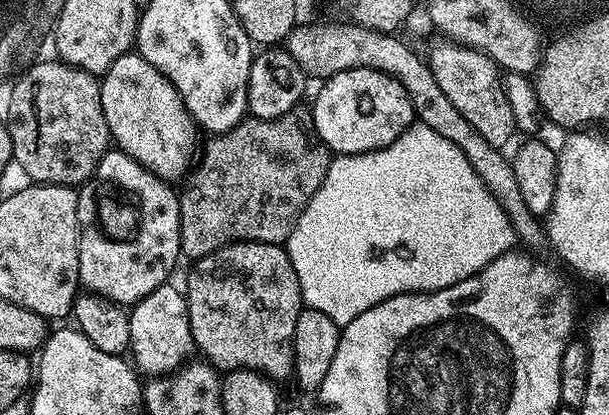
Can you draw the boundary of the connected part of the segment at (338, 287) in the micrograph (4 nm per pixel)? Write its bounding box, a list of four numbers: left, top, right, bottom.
[285,121,512,325]

